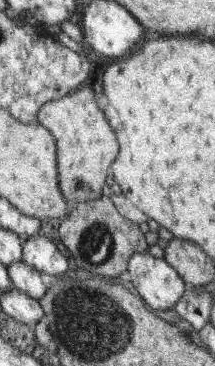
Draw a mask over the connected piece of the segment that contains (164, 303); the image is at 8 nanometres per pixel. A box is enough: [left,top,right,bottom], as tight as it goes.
[127,253,187,315]

